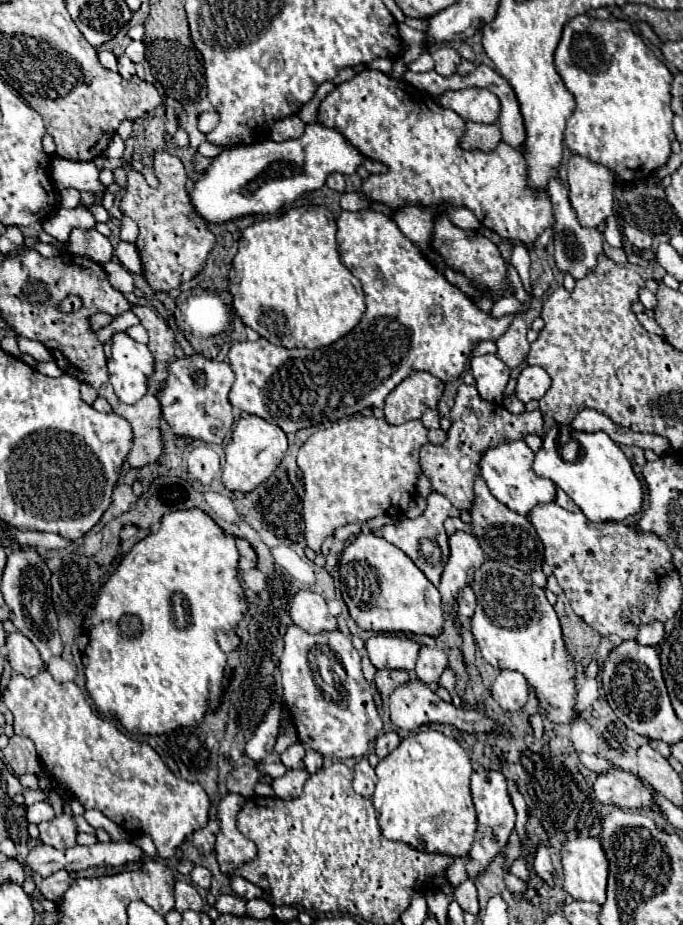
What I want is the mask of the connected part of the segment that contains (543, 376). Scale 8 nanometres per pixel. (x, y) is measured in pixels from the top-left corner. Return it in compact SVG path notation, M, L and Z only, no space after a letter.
M525 366L517 376L515 396L527 404L531 400L539 400L549 390L549 386L551 386L551 378L543 368Z

